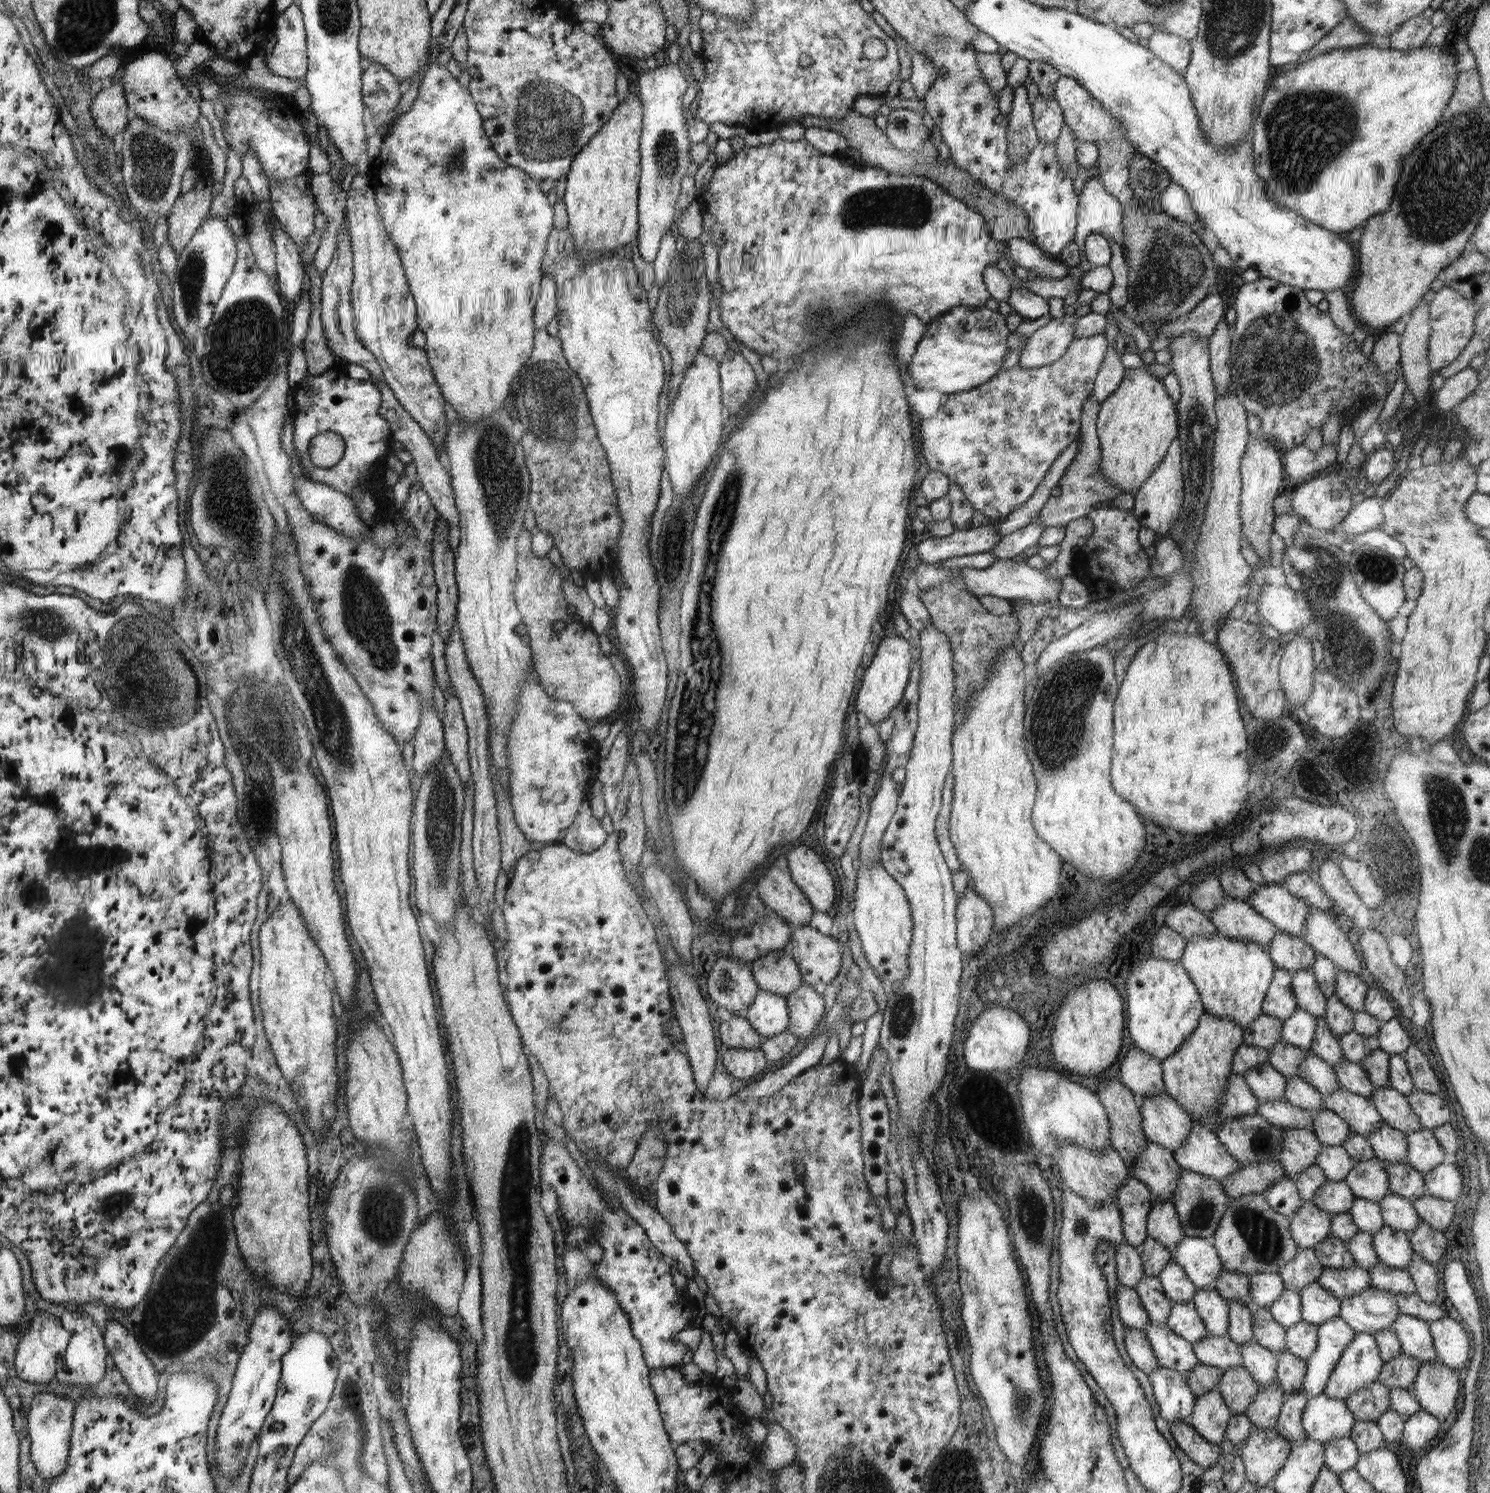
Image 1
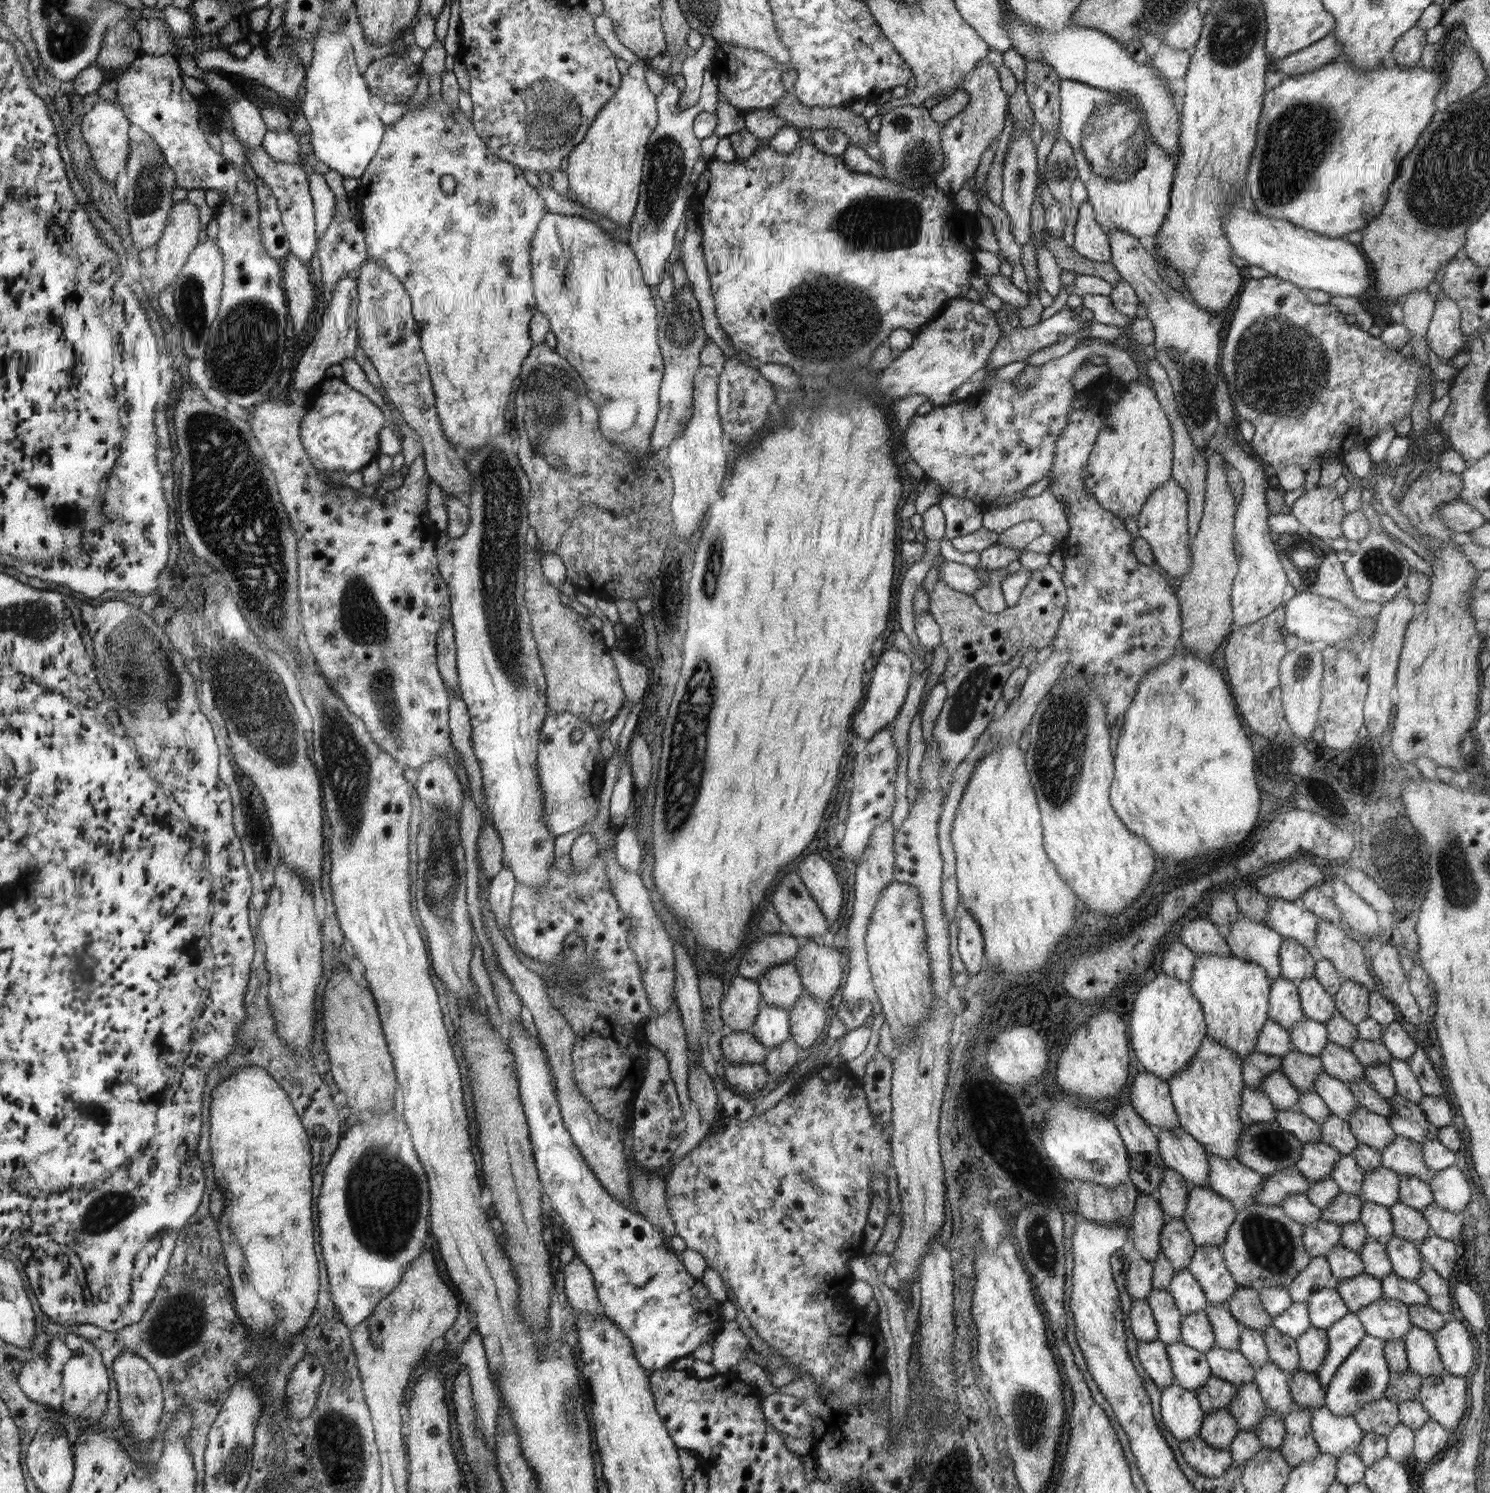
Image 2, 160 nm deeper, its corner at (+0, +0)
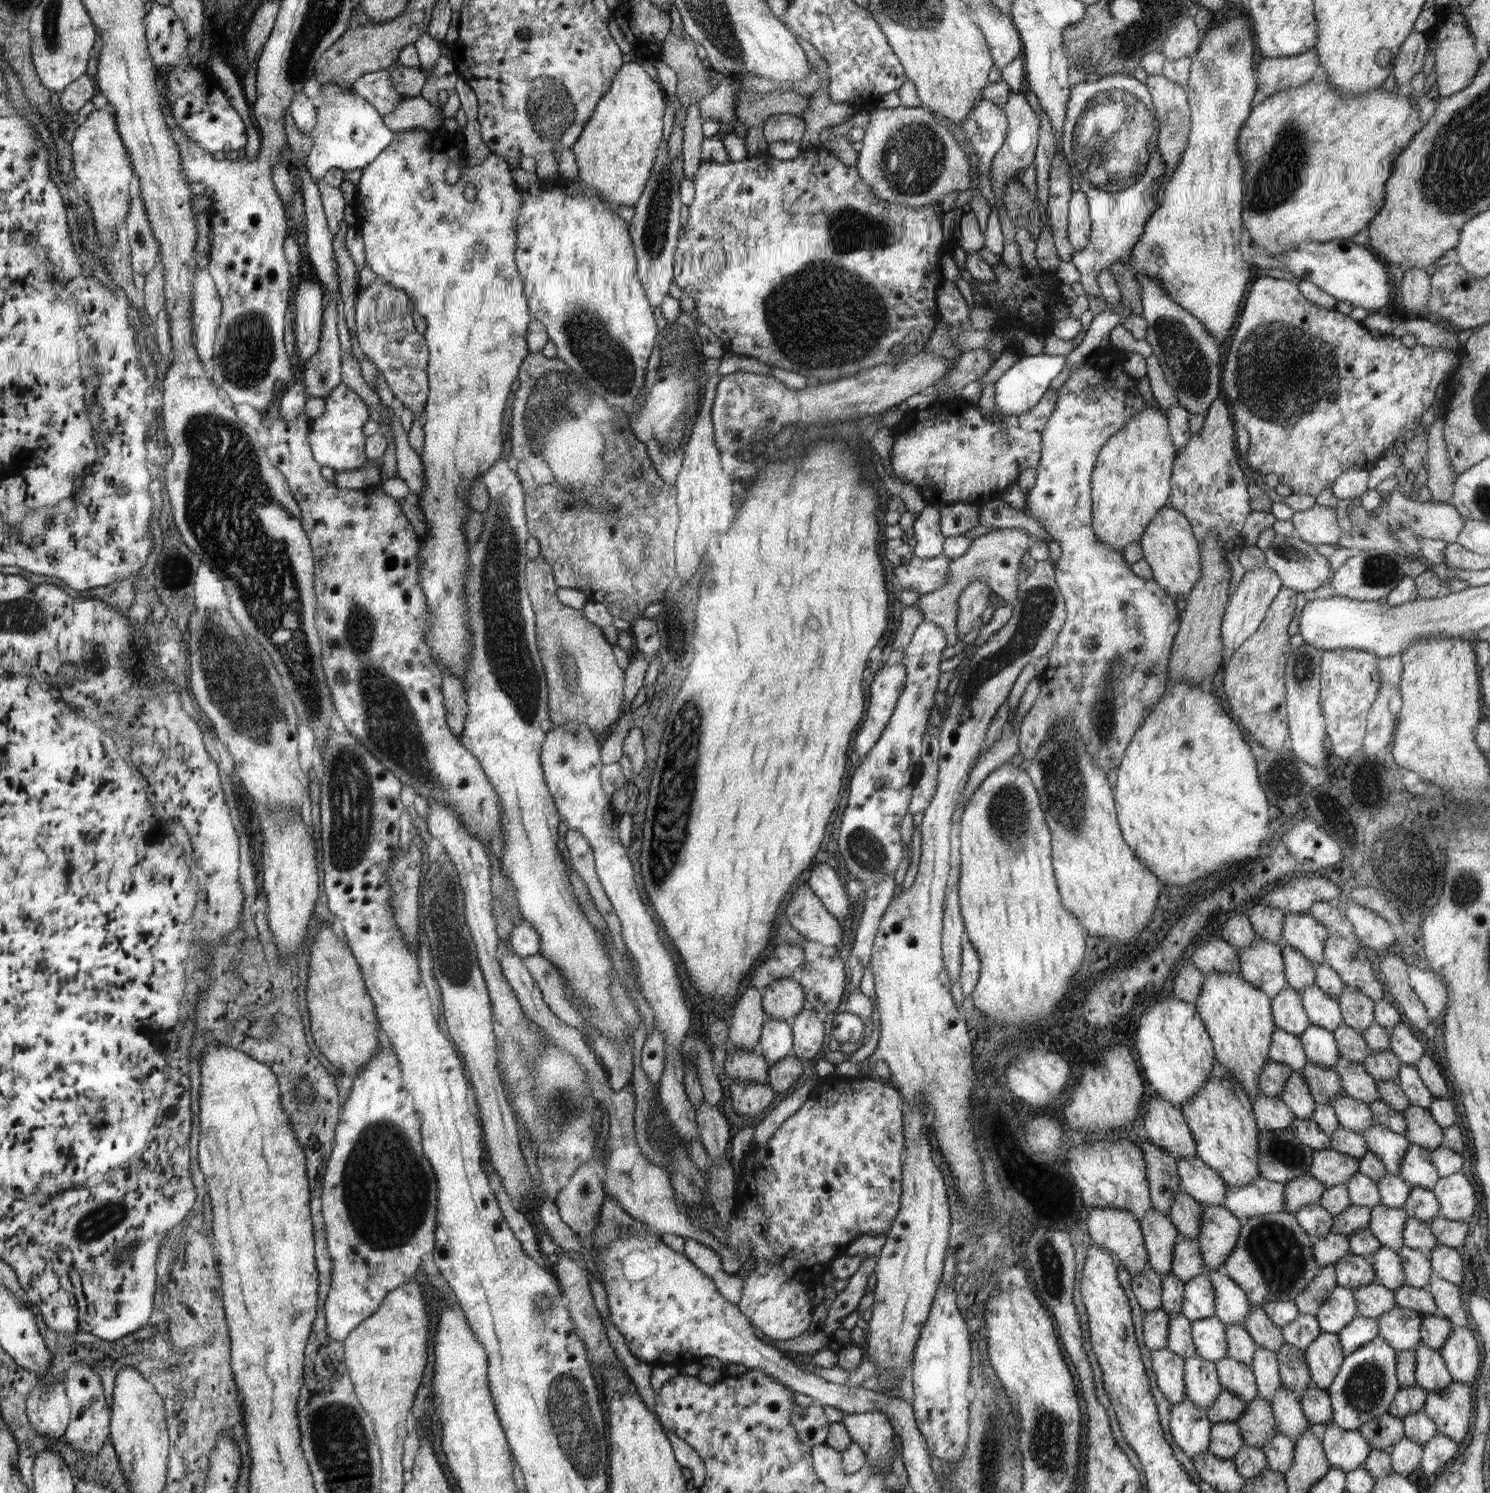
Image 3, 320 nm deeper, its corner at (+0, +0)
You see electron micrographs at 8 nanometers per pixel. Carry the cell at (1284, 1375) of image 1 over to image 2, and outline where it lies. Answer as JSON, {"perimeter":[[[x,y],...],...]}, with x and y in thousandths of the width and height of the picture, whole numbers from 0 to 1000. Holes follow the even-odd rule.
{"perimeter":[[[871,916],[865,920],[864,929],[869,942],[876,942],[881,944],[889,942],[889,931],[883,920],[872,918]]]}

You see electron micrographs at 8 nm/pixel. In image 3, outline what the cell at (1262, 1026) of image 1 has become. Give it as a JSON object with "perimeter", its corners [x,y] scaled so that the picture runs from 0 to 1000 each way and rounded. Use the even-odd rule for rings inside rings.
{"perimeter":[[[856,688],[852,699],[852,709],[859,713],[864,713],[872,719],[879,712],[871,694]]]}

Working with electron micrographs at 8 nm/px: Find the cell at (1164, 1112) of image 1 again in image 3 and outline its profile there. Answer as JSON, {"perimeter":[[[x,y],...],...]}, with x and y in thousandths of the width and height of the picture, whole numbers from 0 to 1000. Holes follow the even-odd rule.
{"perimeter":[[[803,774],[789,776],[793,795],[806,807],[820,808],[823,800],[823,794],[818,786]]]}

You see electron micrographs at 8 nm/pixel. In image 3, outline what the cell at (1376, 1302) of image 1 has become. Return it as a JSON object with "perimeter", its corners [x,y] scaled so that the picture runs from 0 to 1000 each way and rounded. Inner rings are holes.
{"perimeter":[[[938,874],[923,883],[926,894],[938,905],[949,905],[954,900],[954,883],[952,879]]]}

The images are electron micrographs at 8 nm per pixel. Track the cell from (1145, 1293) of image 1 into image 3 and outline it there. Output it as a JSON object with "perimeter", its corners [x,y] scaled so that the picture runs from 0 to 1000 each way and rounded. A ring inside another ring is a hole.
{"perimeter":[[[784,879],[785,895],[783,903],[788,905],[793,910],[801,909],[803,903],[799,893],[799,884],[793,879]]]}

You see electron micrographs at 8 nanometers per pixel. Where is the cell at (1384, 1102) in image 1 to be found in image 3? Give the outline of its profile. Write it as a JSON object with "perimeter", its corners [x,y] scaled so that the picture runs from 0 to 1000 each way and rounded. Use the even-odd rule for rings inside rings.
{"perimeter":[[[946,740],[941,745],[944,755],[942,761],[948,766],[961,771],[969,764],[968,754],[966,754],[958,743]]]}

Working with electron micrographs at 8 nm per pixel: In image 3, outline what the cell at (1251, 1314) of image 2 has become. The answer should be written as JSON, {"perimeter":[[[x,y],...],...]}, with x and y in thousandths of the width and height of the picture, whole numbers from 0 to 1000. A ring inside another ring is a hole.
{"perimeter":[[[840,873],[835,889],[845,903],[856,906],[862,900],[860,889],[852,883],[847,875],[842,875]]]}

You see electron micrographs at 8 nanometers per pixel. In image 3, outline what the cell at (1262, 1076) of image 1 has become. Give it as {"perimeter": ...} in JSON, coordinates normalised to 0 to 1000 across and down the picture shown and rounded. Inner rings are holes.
{"perimeter":[[[868,717],[862,724],[862,730],[858,735],[864,740],[870,749],[879,750],[881,748],[884,738],[872,719]]]}

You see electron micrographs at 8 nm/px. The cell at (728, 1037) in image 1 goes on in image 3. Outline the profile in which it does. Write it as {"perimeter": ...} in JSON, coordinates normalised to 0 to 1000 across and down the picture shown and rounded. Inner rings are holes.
{"perimeter":[[[494,702],[493,705],[489,705],[486,711],[487,719],[490,722],[502,723],[509,726],[516,725],[517,713],[509,705],[509,703],[500,703]]]}

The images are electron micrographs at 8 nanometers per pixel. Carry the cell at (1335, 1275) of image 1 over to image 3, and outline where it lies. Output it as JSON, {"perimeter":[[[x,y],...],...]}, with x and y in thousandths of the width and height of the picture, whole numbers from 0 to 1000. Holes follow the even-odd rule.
{"perimeter":[[[924,858],[918,861],[907,863],[911,881],[923,883],[938,875],[936,865]]]}

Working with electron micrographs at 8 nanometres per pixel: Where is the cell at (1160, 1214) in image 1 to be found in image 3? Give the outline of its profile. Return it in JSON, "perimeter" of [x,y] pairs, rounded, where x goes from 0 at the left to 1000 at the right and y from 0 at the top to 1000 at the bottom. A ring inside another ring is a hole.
{"perimeter":[[[791,827],[789,832],[786,852],[795,859],[808,851],[809,845],[803,830]]]}

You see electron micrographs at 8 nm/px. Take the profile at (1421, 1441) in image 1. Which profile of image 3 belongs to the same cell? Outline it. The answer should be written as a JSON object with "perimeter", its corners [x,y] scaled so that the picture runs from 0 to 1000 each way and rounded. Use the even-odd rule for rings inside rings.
{"perimeter":[[[964,960],[964,962],[959,965],[955,969],[955,975],[952,983],[958,988],[965,986],[968,982],[977,979],[979,974],[980,969],[972,962]]]}

